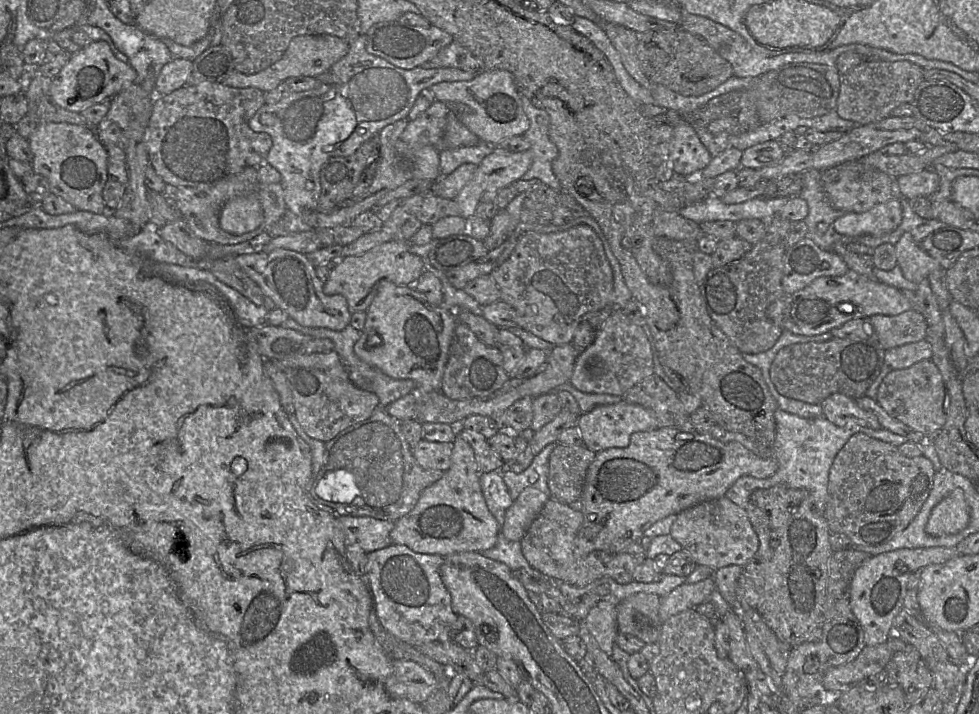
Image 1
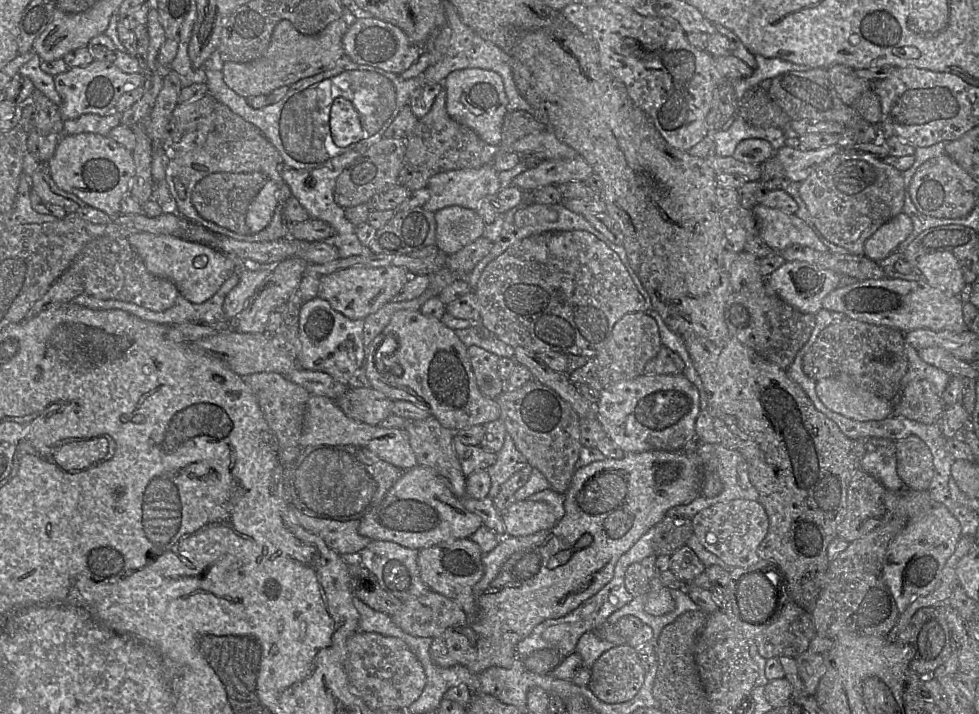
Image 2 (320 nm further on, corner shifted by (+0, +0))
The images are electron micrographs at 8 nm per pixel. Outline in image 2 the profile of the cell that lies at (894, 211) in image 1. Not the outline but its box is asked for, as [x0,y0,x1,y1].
[864,212,913,262]

